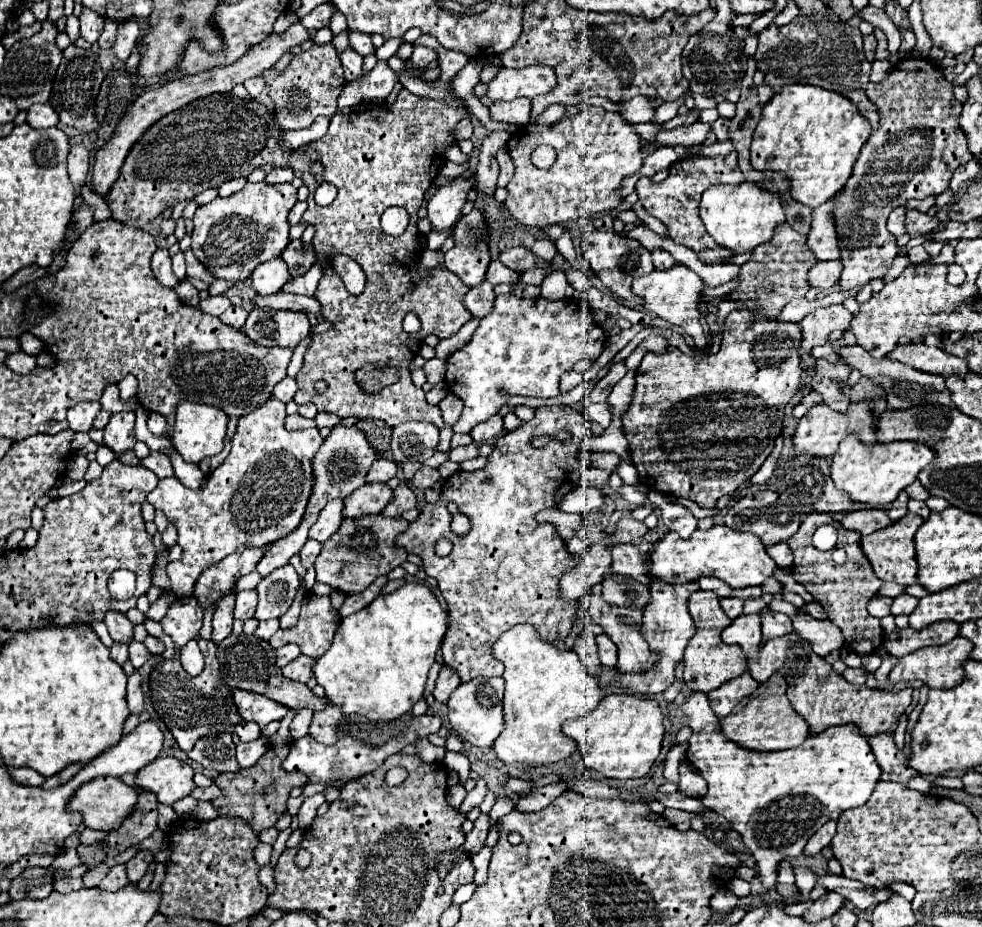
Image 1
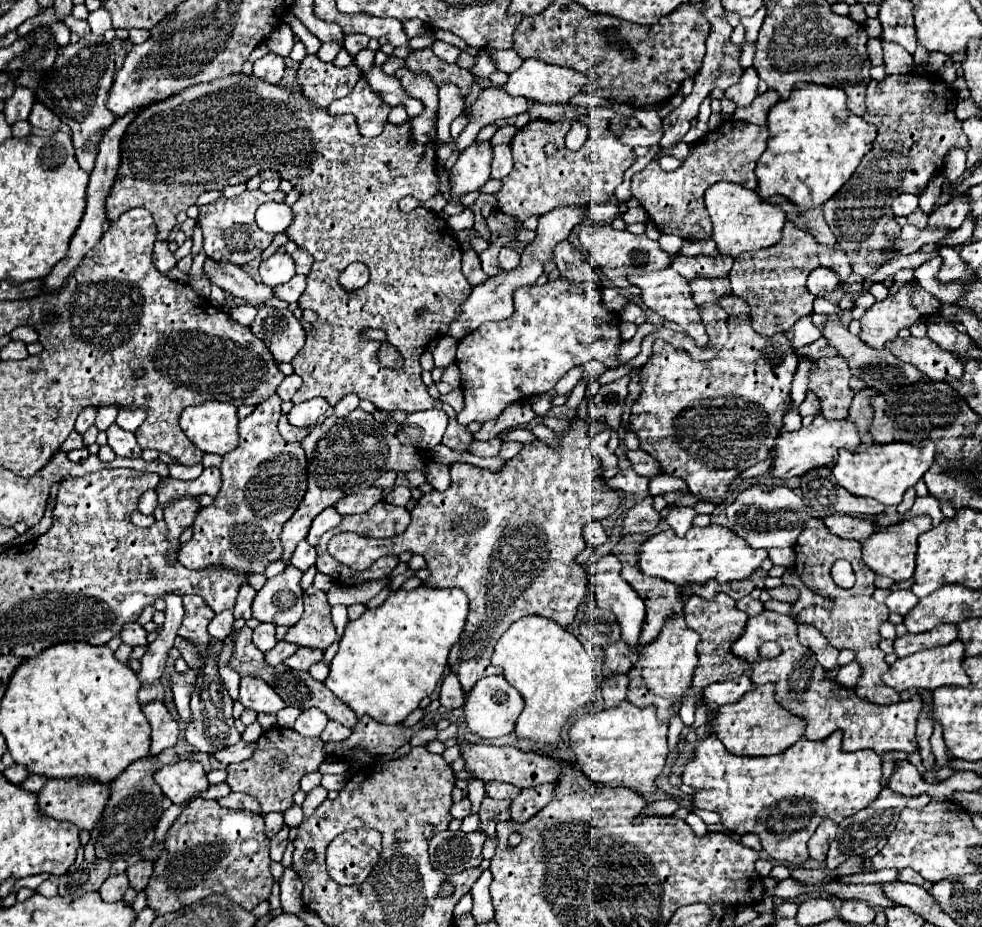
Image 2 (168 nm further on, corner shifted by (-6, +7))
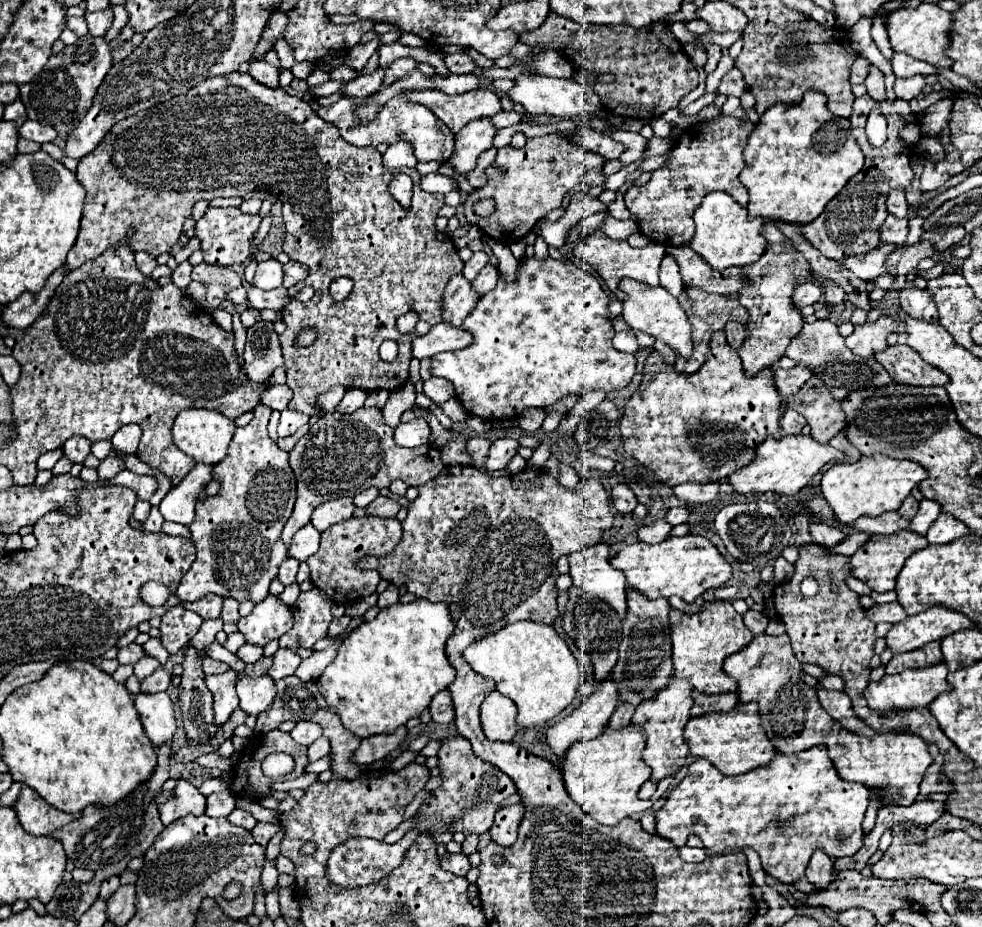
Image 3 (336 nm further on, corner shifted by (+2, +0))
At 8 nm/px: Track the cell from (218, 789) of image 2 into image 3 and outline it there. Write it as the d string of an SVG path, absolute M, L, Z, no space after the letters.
M230 789L212 793L208 797L206 815L208 817L228 817L234 811L234 803L236 803L236 797L232 797L232 791Z

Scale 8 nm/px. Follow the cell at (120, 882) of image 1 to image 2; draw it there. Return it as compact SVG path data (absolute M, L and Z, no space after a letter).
M116 874L116 876L108 876L104 880L104 884L100 886L100 896L106 902L116 902L124 896L128 888L128 876L126 874Z

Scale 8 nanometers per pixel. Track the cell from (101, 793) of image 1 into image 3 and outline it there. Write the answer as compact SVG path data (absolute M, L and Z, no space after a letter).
M22 787L16 803L12 805L16 811L18 823L24 827L30 835L50 835L52 831L76 821L78 815L70 815L64 811L58 811L56 807L48 805L34 789Z

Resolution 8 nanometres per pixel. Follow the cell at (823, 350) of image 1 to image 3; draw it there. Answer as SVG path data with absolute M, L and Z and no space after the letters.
M792 367L792 369L776 369L774 371L774 383L782 397L782 403L786 403L788 397L794 397L800 387L812 377L812 371L808 367Z

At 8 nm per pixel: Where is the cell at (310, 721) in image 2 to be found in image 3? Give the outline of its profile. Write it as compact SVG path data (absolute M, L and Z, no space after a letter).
M300 721L300 723L296 723L296 727L292 729L292 739L294 739L296 743L302 743L302 745L312 745L320 735L322 735L320 725L316 725L316 723L312 723L312 721Z

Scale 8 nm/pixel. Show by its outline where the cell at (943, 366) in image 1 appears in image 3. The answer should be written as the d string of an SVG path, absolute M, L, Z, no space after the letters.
M908 345L888 347L886 351L880 351L874 357L890 373L894 383L922 385L922 387L934 387L934 385L948 383L948 377L940 373L940 369L934 369L932 365L928 365Z

